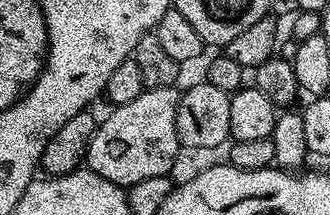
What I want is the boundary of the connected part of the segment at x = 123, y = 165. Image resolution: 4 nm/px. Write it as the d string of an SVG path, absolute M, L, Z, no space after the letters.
M174 86L146 88L139 99L110 108L109 114L98 124L97 130L85 152L87 168L103 175L111 183L128 187L142 179L169 177L177 161L177 114L178 90Z

